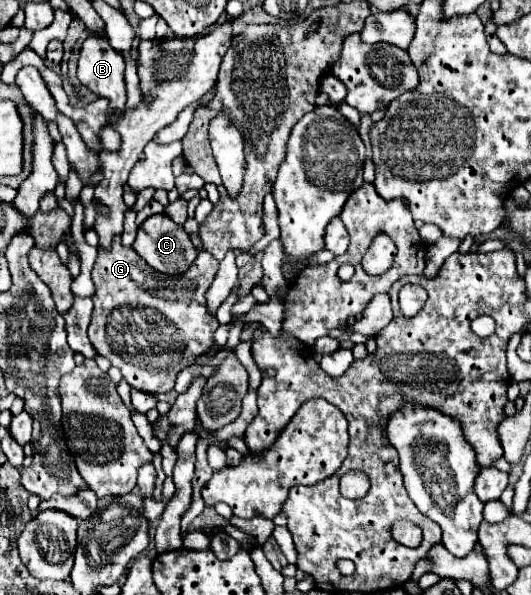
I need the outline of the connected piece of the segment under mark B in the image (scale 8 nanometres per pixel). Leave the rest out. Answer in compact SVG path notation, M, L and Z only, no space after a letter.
M89 34L87 40L83 42L81 56L79 56L79 68L77 68L77 78L83 86L87 86L91 92L109 98L109 122L115 120L115 110L123 110L127 96L125 96L125 58L121 52L111 48L107 34Z

